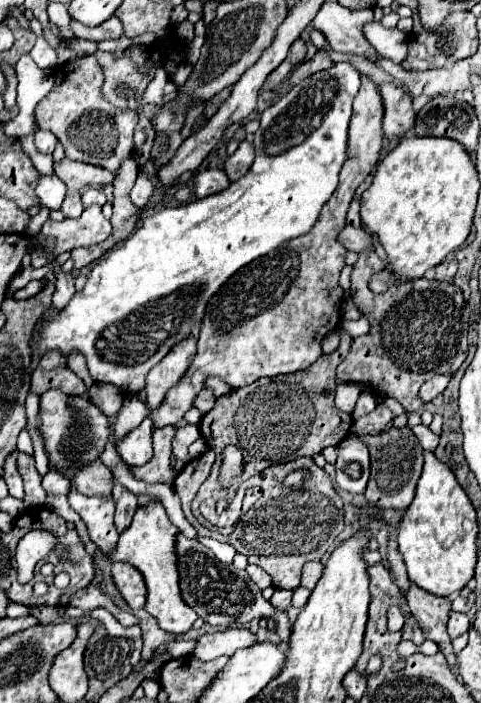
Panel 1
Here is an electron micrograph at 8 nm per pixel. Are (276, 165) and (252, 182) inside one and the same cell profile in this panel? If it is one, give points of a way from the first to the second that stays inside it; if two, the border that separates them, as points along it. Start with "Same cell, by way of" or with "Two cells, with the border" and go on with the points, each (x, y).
Same cell, by way of (259, 189)

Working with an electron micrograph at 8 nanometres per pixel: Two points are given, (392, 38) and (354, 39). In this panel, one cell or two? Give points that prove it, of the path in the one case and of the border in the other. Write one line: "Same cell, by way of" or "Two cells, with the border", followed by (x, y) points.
Two cells, with the border (374, 9), (374, 20), (371, 24), (365, 25), (363, 33), (365, 34), (367, 41), (371, 43), (371, 45), (377, 50), (379, 57)

